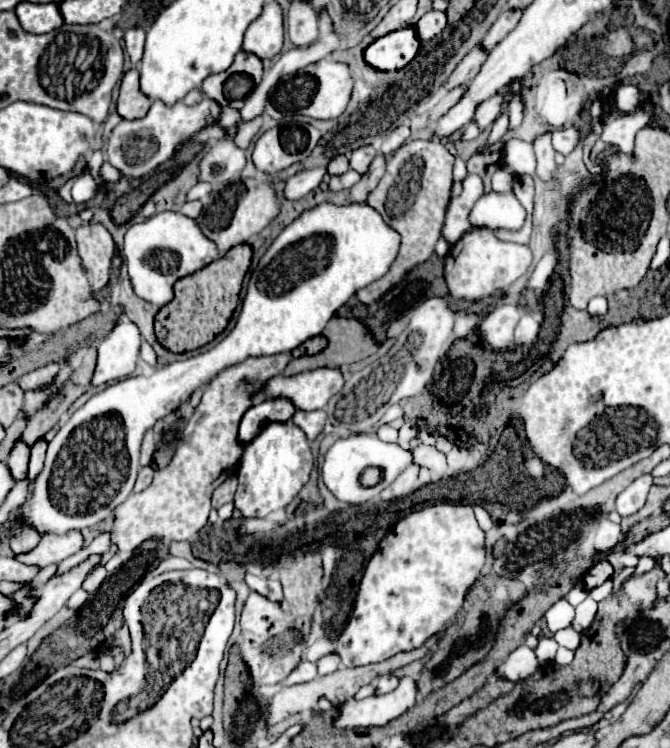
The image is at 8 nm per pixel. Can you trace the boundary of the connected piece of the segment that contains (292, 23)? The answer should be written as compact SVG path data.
M293 1L287 15L287 33L293 45L307 47L317 41L317 13L311 9L307 1Z

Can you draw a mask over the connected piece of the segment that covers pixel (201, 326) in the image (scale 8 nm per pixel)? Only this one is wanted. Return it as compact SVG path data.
M237 245L231 251L227 251L225 257L219 257L217 261L199 269L197 273L179 279L175 283L173 301L167 303L163 309L159 309L155 317L157 341L173 353L193 351L211 343L227 327L239 303L237 297L249 265L251 265L251 247Z

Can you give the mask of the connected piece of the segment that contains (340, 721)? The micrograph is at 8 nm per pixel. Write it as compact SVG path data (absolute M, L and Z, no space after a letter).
M403 677L400 685L390 693L377 697L371 695L363 701L345 701L339 709L335 725L343 729L387 725L391 719L403 715L415 703L417 692L416 683L408 677Z

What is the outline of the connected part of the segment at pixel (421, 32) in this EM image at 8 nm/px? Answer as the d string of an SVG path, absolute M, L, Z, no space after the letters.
M427 11L417 23L415 23L415 33L419 41L429 41L435 35L439 35L447 25L447 17L443 11Z

